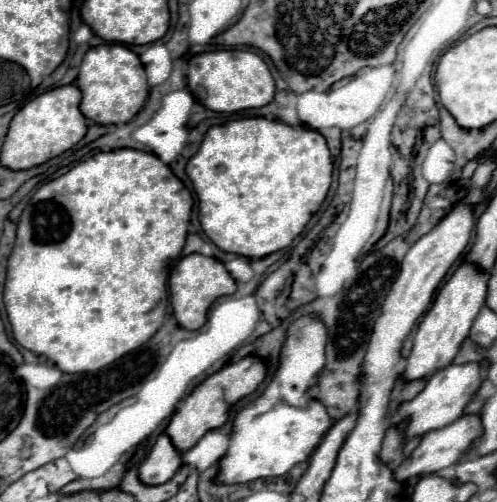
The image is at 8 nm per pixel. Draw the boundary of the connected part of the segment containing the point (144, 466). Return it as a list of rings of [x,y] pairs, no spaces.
[[[162,434],[152,452],[148,454],[148,458],[140,464],[138,468],[138,474],[140,474],[140,480],[144,484],[164,484],[168,482],[182,466],[182,452],[172,444],[172,440]]]

